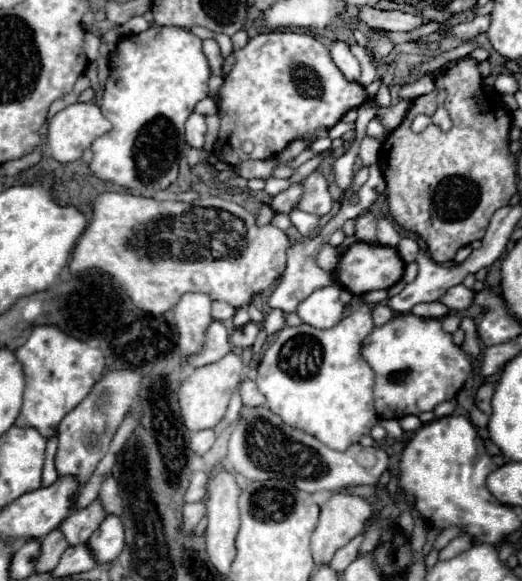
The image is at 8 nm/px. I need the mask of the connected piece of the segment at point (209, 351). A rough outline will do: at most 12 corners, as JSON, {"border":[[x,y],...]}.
{"border":[[213,321],[201,353],[189,357],[189,367],[215,363],[233,351],[229,331]]}

